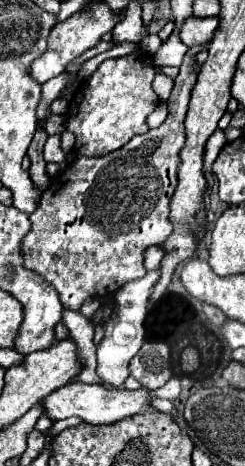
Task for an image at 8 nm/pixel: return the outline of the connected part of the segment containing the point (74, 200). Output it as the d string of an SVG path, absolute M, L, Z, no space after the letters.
M208 45L190 47L180 65L180 73L174 79L174 89L168 99L168 117L166 121L150 129L144 135L132 137L122 149L112 151L102 157L78 157L70 163L56 179L52 179L50 187L42 193L40 205L30 215L32 229L24 237L22 257L24 267L42 275L54 289L60 293L60 301L66 309L78 311L86 299L102 299L104 295L114 295L124 283L140 279L146 275L144 269L144 249L150 245L158 245L168 239L172 233L172 225L168 221L170 213L170 197L178 185L176 169L180 165L180 149L186 141L184 117L190 101L190 91L196 83L196 75L200 71L198 53L206 51Z

